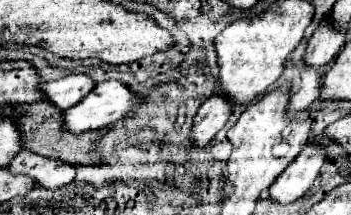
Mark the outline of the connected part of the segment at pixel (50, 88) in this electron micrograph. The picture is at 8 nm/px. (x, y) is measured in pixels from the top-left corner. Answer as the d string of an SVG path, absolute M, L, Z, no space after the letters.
M70 74L42 84L42 90L46 92L46 100L54 102L62 110L68 110L70 106L76 106L80 98L84 98L94 86L96 80L90 74Z

